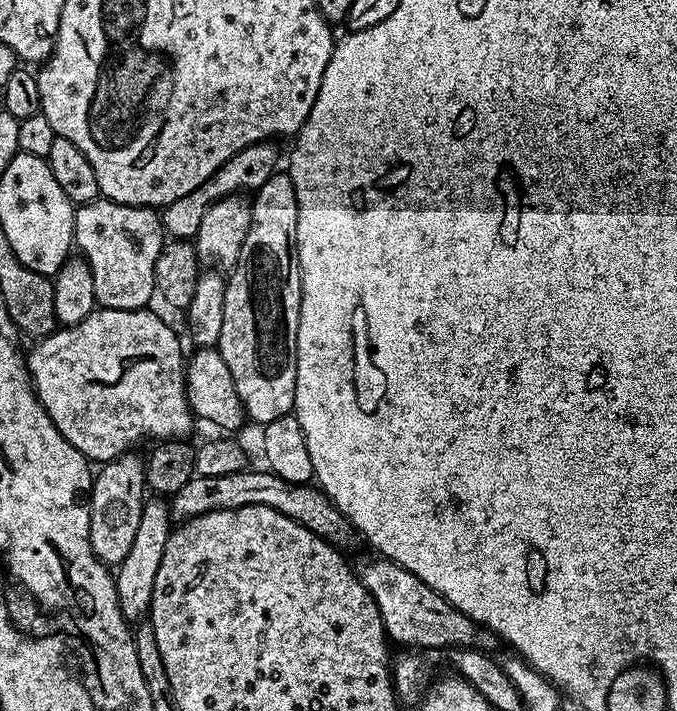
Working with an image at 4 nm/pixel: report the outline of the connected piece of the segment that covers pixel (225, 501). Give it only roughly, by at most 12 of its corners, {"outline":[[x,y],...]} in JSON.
{"outline":[[267,470],[195,474],[170,497],[177,521],[270,506],[333,548],[362,537],[319,487]]}

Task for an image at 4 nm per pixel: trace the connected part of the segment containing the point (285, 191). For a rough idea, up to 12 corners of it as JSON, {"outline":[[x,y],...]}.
{"outline":[[257,188],[219,350],[257,426],[294,409],[298,202]]}

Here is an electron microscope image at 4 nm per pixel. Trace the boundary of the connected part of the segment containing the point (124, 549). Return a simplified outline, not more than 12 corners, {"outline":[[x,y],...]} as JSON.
{"outline":[[129,450],[95,473],[90,546],[118,566],[134,543],[146,485]]}

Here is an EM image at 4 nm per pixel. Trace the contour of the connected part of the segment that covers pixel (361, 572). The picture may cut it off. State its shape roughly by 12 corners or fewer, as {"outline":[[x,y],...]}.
{"outline":[[392,560],[359,565],[393,645],[492,650],[442,594]]}

